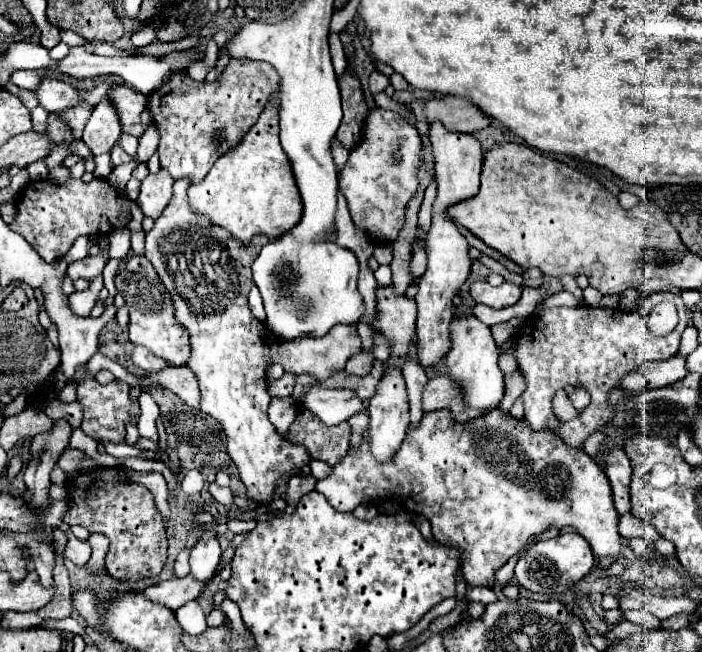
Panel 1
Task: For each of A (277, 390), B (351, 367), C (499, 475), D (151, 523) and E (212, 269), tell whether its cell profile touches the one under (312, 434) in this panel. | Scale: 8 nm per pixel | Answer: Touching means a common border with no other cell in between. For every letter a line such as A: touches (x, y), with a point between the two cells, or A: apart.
A: apart
B: apart
C: touches (342, 458)
D: apart
E: touches (299, 444)

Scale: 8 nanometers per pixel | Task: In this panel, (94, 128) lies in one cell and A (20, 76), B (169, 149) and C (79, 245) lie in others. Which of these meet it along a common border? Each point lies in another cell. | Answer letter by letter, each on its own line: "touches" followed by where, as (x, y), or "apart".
A: apart
B: apart
C: apart

